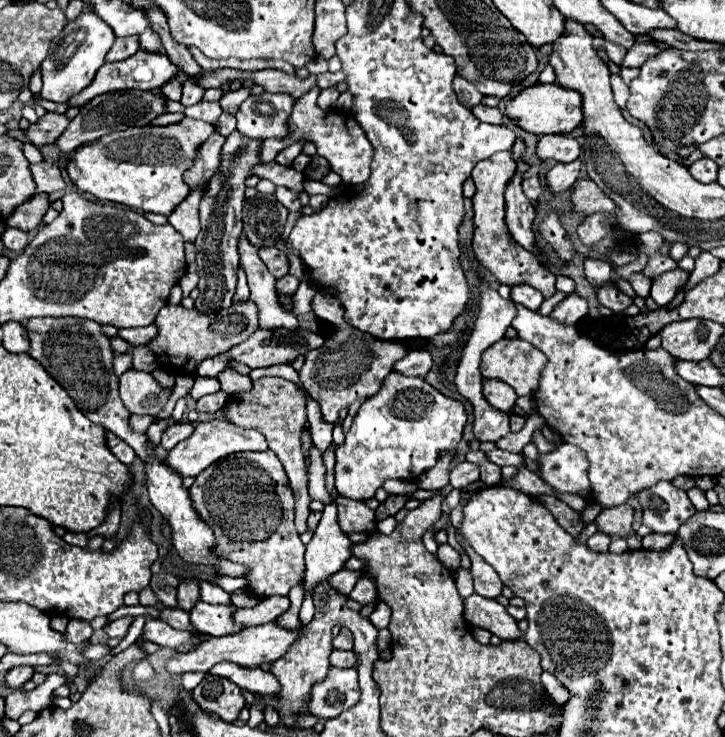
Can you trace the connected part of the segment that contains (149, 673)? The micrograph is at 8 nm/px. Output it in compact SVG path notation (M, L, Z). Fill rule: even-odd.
M139 660L137 666L135 666L135 676L139 680L149 680L149 678L155 676L155 672L153 672L153 668L151 668L151 664L147 660Z

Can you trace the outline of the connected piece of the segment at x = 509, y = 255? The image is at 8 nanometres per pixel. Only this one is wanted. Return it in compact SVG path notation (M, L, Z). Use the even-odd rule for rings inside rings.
M497 152L491 158L477 162L471 178L477 186L477 192L473 196L473 208L475 208L475 236L473 236L473 252L477 256L477 260L491 270L491 274L495 274L495 278L501 284L507 286L515 286L515 284L531 284L533 288L537 288L545 298L555 294L555 276L545 270L539 260L527 252L525 248L521 248L509 234L507 224L505 224L505 188L509 178L515 174L515 162L511 158L511 152Z

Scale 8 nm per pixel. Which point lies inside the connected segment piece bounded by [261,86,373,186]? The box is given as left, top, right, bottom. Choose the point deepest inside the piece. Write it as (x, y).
(337, 136)

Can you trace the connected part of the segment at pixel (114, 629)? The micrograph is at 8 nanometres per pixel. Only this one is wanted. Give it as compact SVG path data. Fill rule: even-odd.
M125 616L125 618L113 620L113 622L107 624L103 630L105 630L105 634L107 634L109 638L123 638L123 636L127 636L131 622L133 622L133 616Z

